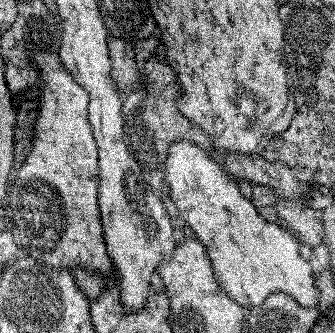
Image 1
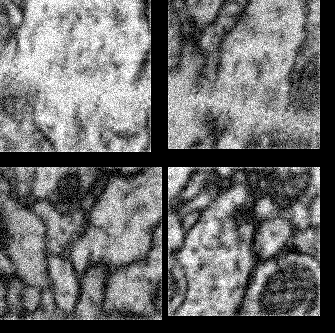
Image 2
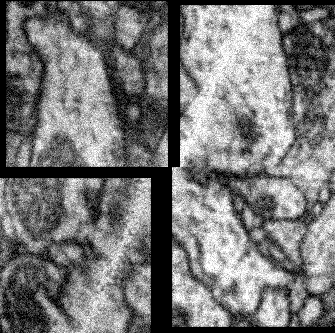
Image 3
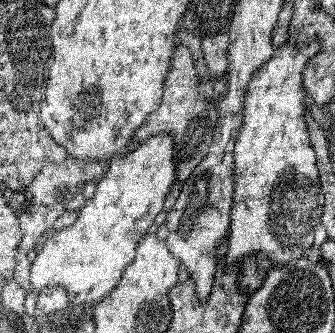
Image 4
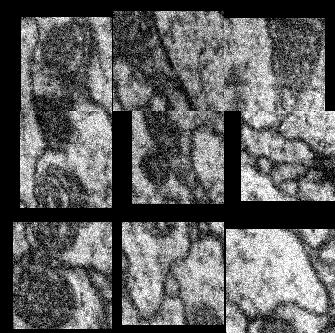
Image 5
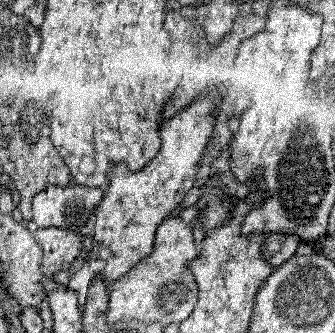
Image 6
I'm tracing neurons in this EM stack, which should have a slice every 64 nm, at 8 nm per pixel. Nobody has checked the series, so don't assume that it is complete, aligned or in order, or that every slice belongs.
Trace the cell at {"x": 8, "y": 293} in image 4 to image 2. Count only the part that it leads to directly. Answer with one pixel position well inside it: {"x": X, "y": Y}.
{"x": 31, "y": 297}

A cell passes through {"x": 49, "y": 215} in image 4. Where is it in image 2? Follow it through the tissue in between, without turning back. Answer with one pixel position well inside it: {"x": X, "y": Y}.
{"x": 60, "y": 226}

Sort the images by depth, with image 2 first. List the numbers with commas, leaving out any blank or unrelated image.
2, 6, 3, 4, 1, 5

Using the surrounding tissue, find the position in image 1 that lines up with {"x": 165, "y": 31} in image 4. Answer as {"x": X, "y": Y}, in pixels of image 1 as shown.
{"x": 169, "y": 31}

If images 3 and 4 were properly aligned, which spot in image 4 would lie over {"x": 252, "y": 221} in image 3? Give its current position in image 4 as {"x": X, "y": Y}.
{"x": 75, "y": 211}

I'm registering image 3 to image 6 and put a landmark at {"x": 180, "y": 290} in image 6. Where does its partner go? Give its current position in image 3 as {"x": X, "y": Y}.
{"x": 137, "y": 329}

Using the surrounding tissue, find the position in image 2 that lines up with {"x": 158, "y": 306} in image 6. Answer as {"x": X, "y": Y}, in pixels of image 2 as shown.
{"x": 152, "y": 306}

